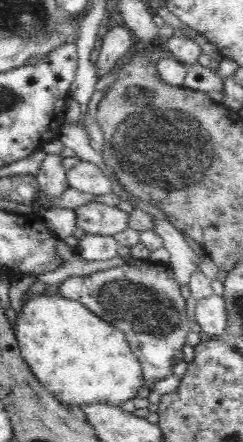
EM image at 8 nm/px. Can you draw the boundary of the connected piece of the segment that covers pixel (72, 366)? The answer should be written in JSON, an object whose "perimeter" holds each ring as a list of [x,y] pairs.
{"perimeter":[[[42,293],[24,304],[22,313],[18,315],[16,339],[20,353],[33,375],[37,377],[37,381],[68,408],[82,409],[89,404],[119,407],[127,400],[133,400],[139,388],[144,385],[139,359],[133,354],[125,333],[89,311],[80,302],[65,299],[59,293]]]}

